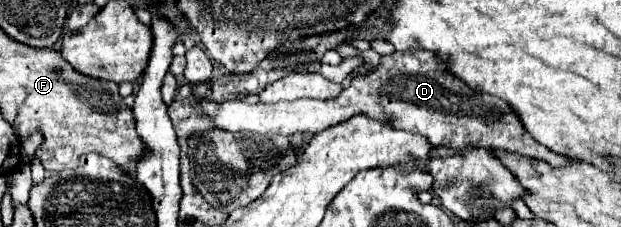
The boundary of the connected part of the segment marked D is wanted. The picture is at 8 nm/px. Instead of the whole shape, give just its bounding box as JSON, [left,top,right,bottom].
[192,50,570,166]

